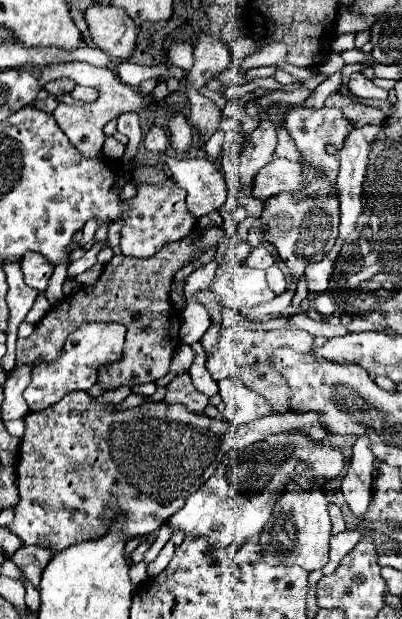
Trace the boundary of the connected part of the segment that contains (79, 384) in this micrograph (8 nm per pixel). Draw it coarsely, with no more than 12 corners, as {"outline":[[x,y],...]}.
{"outline":[[95,322],[68,336],[64,354],[38,364],[24,390],[44,410],[88,390],[122,356],[124,326]]}

